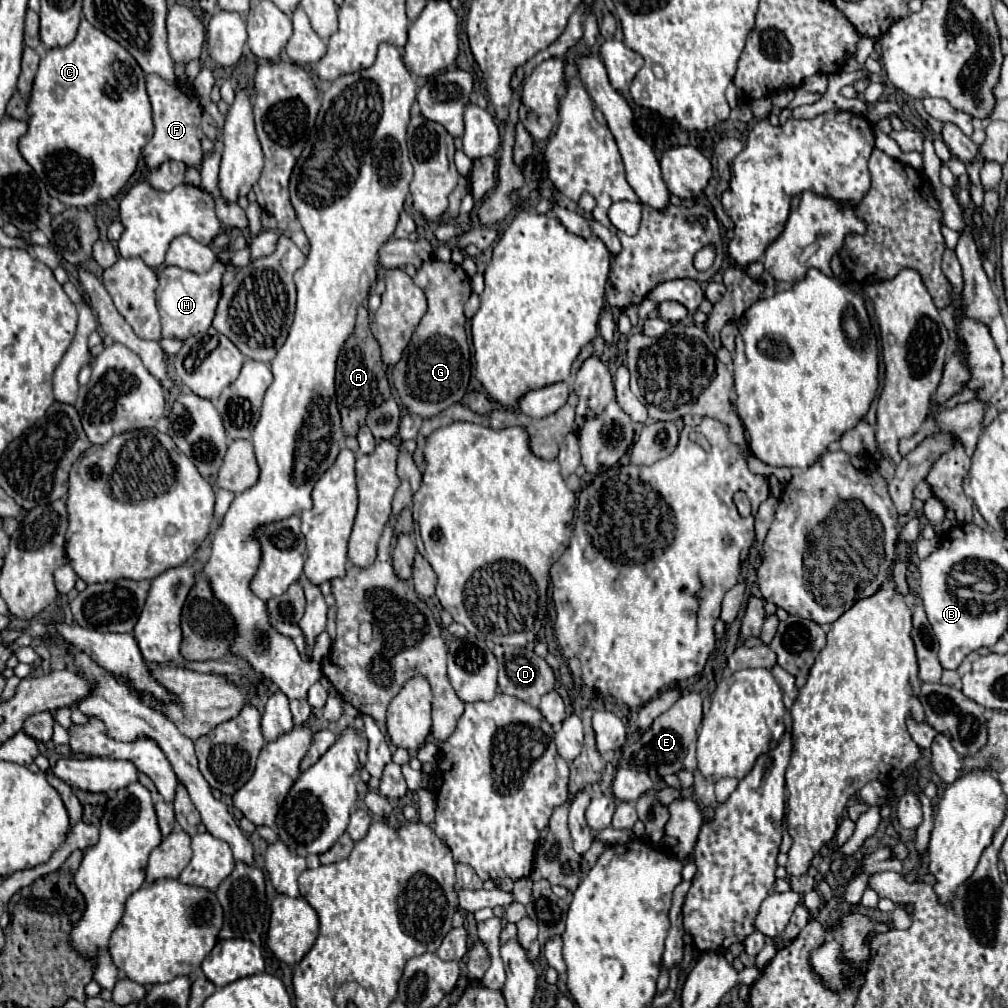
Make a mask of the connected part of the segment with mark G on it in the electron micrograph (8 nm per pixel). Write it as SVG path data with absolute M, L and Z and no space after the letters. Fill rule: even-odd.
M435 258L423 262L413 280L425 292L429 308L421 318L403 360L395 364L391 374L401 402L417 416L431 418L447 406L459 402L469 384L471 354L465 334L465 302L471 296L471 280L459 264Z

